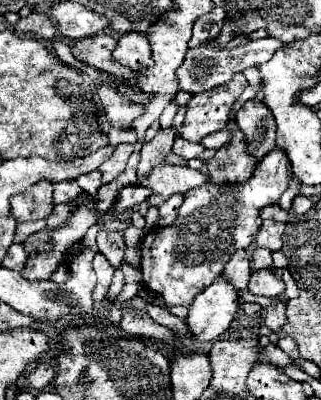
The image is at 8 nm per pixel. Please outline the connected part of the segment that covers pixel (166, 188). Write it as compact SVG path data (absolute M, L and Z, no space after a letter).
M161 164L143 180L143 186L153 190L153 194L159 194L163 200L167 200L173 194L183 194L195 186L203 186L205 182L207 176L199 170Z

